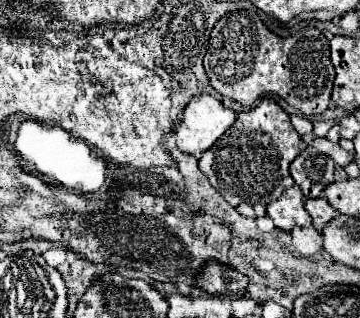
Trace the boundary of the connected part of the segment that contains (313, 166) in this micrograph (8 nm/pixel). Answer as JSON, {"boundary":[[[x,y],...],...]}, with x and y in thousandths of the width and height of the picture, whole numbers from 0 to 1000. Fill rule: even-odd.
{"boundary":[[[872,462],[844,469],[806,519],[806,550],[844,619],[889,619],[906,582],[928,575],[928,506]]]}

